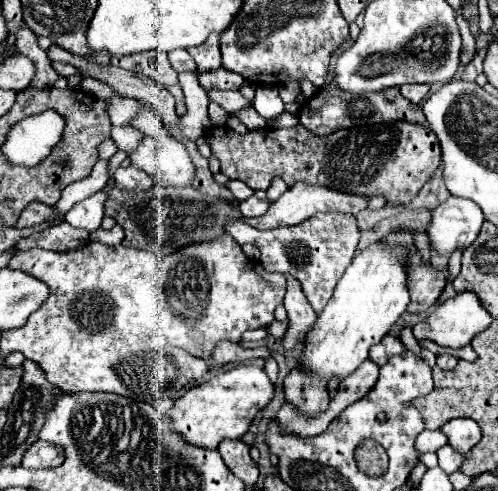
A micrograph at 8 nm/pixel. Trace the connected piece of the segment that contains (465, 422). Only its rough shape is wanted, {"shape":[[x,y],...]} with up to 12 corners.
{"shape":[[454,418],[440,430],[458,452],[470,452],[482,438],[470,418]]}

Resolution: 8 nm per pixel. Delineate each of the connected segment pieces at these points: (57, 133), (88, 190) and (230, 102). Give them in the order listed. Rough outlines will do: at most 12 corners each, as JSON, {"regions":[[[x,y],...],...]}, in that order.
{"regions":[[[56,110],[8,130],[2,154],[32,168],[52,154],[66,120]],[[108,160],[62,192],[54,208],[66,214],[76,202],[98,192],[108,180]],[[210,90],[208,98],[226,112],[250,106],[240,92]]]}

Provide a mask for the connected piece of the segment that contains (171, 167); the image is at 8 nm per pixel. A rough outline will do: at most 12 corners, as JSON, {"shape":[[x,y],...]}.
{"shape":[[144,108],[132,126],[144,142],[130,154],[160,186],[192,186],[186,146]]}

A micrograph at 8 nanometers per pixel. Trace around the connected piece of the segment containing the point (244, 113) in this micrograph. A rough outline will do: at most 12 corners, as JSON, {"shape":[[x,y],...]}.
{"shape":[[254,107],[229,114],[240,120],[249,130],[266,127],[262,118]]}

